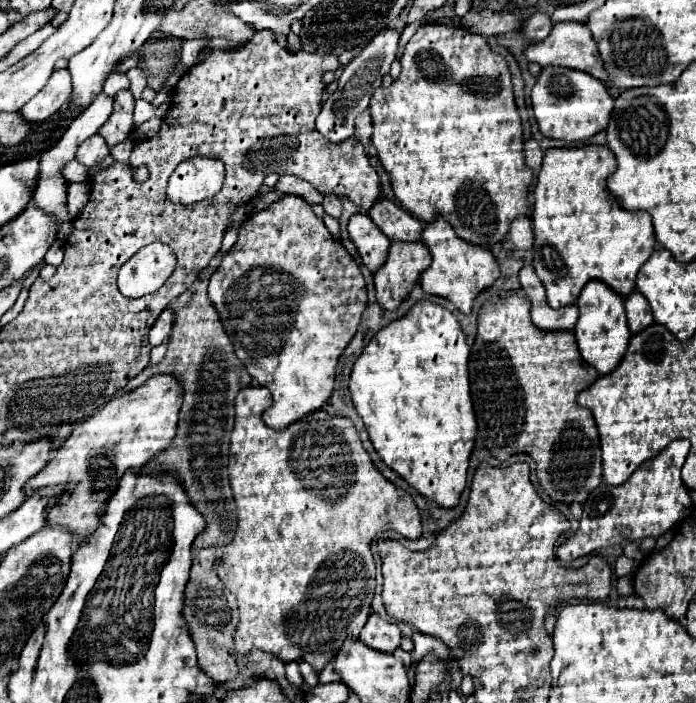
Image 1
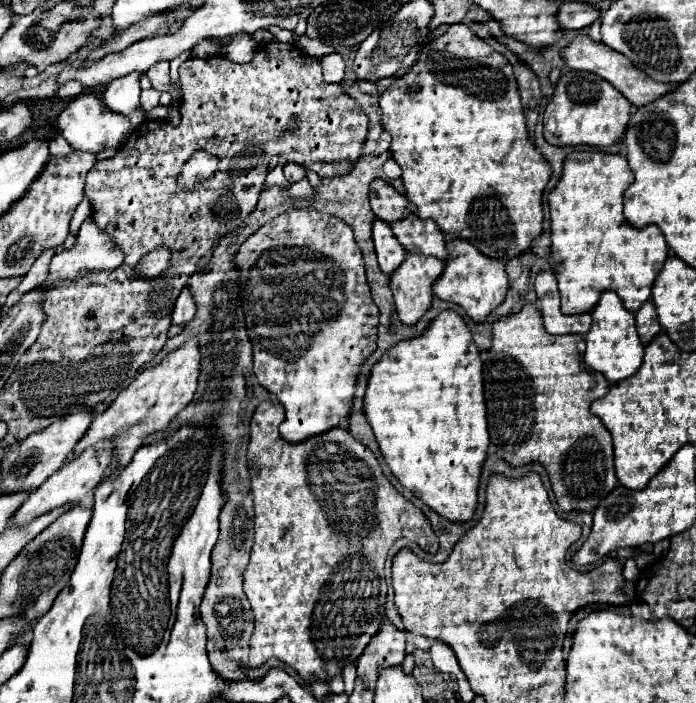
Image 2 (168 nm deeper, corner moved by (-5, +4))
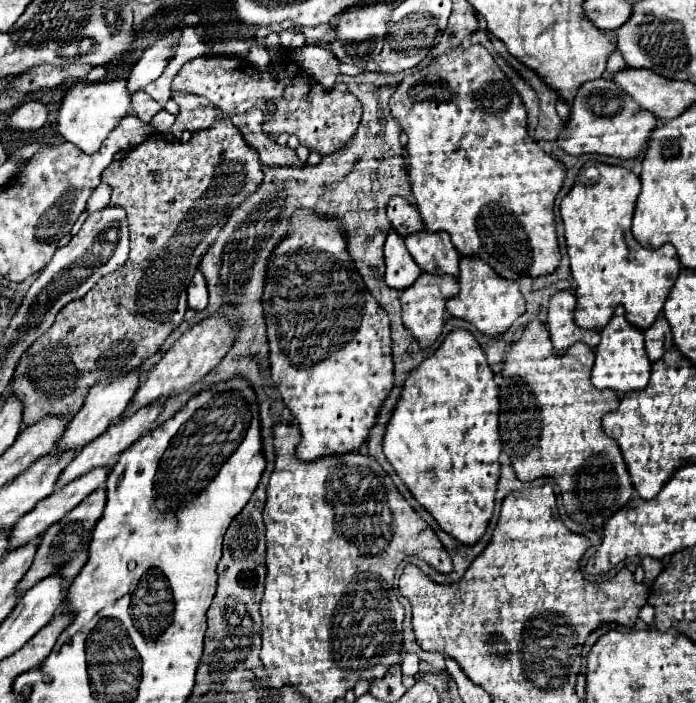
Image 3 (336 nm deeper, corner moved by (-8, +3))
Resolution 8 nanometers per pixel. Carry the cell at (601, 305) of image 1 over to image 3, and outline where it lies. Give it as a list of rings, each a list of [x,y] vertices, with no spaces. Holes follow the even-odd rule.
[[[618,307],[614,311],[614,317],[600,331],[600,335],[602,335],[602,341],[596,349],[596,363],[592,369],[594,387],[612,389],[612,391],[620,391],[620,393],[644,389],[648,385],[650,369],[652,369],[652,363],[646,357],[646,349],[644,349],[644,333],[626,321],[622,307]]]

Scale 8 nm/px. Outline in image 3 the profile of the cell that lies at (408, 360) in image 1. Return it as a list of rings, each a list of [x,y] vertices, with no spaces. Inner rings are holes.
[[[452,331],[440,349],[410,373],[402,389],[396,411],[386,429],[384,455],[410,489],[414,499],[436,519],[442,531],[462,545],[474,545],[486,533],[494,513],[496,489],[500,479],[500,433],[498,433],[498,387],[484,351],[472,333]]]

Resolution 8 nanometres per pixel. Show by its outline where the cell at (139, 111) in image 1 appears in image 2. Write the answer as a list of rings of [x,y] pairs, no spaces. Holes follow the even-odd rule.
[[[131,72],[123,78],[117,78],[107,84],[105,92],[101,94],[101,102],[107,110],[119,112],[129,118],[131,128],[137,128],[147,118],[141,108],[141,88],[139,88],[139,72]]]

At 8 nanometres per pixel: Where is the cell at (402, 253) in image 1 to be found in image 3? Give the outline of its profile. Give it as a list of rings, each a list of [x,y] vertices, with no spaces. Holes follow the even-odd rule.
[[[422,273],[418,277],[418,281],[400,293],[400,301],[402,301],[402,321],[406,325],[406,329],[412,331],[412,335],[416,337],[416,341],[420,343],[422,349],[428,349],[442,333],[444,327],[444,311],[446,311],[446,301],[450,297],[454,297],[454,293],[458,293],[458,281],[450,275],[428,275]]]

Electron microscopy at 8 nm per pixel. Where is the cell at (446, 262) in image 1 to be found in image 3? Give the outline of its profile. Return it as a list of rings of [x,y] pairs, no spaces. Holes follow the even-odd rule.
[[[462,257],[460,259],[460,293],[446,303],[448,315],[456,319],[470,321],[480,333],[488,337],[500,337],[510,329],[510,325],[526,311],[524,295],[520,293],[520,287],[516,281],[508,281],[504,277],[498,277],[490,265],[486,265],[480,257]]]

